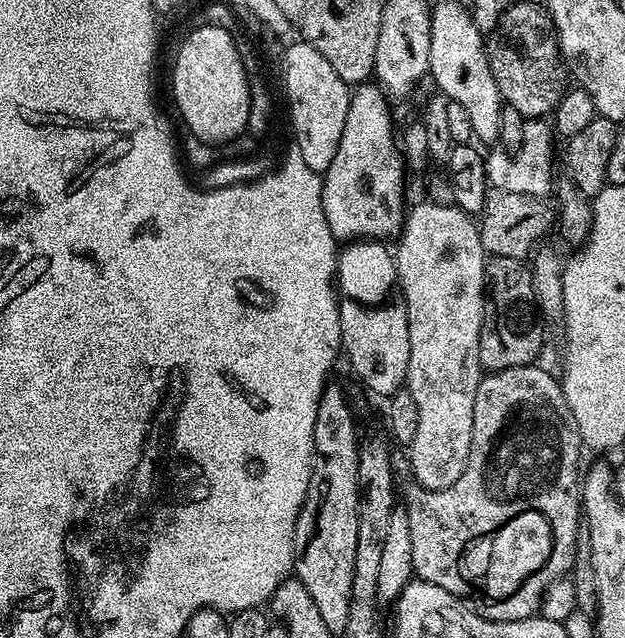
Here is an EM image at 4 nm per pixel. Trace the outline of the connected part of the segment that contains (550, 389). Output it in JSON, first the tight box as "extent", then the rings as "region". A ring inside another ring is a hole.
{"extent":[402,364,582,622],"region":[[[540,364],[530,366],[515,366],[514,368],[506,368],[505,370],[494,370],[485,373],[478,384],[478,396],[474,396],[474,432],[470,436],[470,456],[466,460],[466,472],[462,472],[462,476],[458,476],[458,480],[454,480],[454,484],[450,484],[450,488],[442,488],[441,490],[427,490],[415,484],[409,484],[402,490],[402,509],[406,512],[406,520],[410,524],[410,552],[412,553],[412,573],[419,581],[429,582],[430,584],[438,584],[438,588],[442,588],[442,580],[444,580],[444,588],[448,584],[448,550],[444,552],[446,546],[450,546],[450,538],[448,538],[448,520],[458,520],[458,516],[464,516],[464,512],[468,514],[470,508],[492,508],[492,520],[504,520],[504,516],[508,516],[506,520],[510,520],[512,516],[516,516],[516,520],[520,522],[518,526],[522,526],[522,536],[516,536],[516,540],[520,538],[520,546],[512,544],[512,552],[514,556],[506,556],[508,560],[514,560],[512,566],[510,562],[498,562],[498,556],[490,552],[490,568],[492,572],[482,572],[482,580],[480,582],[470,582],[464,590],[458,592],[458,598],[463,598],[469,603],[474,604],[474,594],[480,594],[482,598],[488,598],[488,608],[490,602],[494,602],[494,598],[498,600],[498,604],[508,604],[512,600],[516,600],[516,592],[520,590],[530,590],[524,588],[530,580],[536,582],[536,590],[530,590],[530,612],[528,610],[492,610],[496,612],[496,622],[509,622],[510,620],[522,620],[523,618],[533,617],[540,609],[540,601],[546,592],[546,588],[550,588],[550,584],[554,584],[554,580],[565,577],[571,571],[572,562],[575,560],[575,537],[578,536],[578,528],[582,523],[582,466],[580,470],[580,450],[582,451],[582,443],[580,441],[580,433],[576,427],[574,416],[570,412],[570,404],[564,395],[564,388],[559,377],[556,378],[548,370],[543,370]],[[530,506],[542,506],[542,514],[540,512],[532,512]]]}

